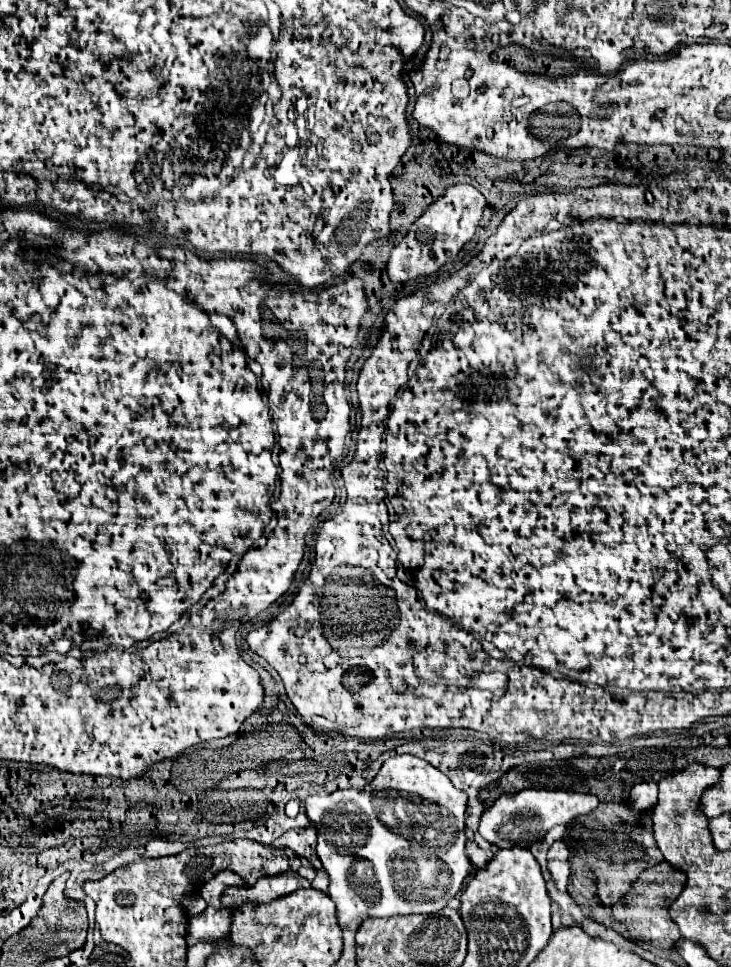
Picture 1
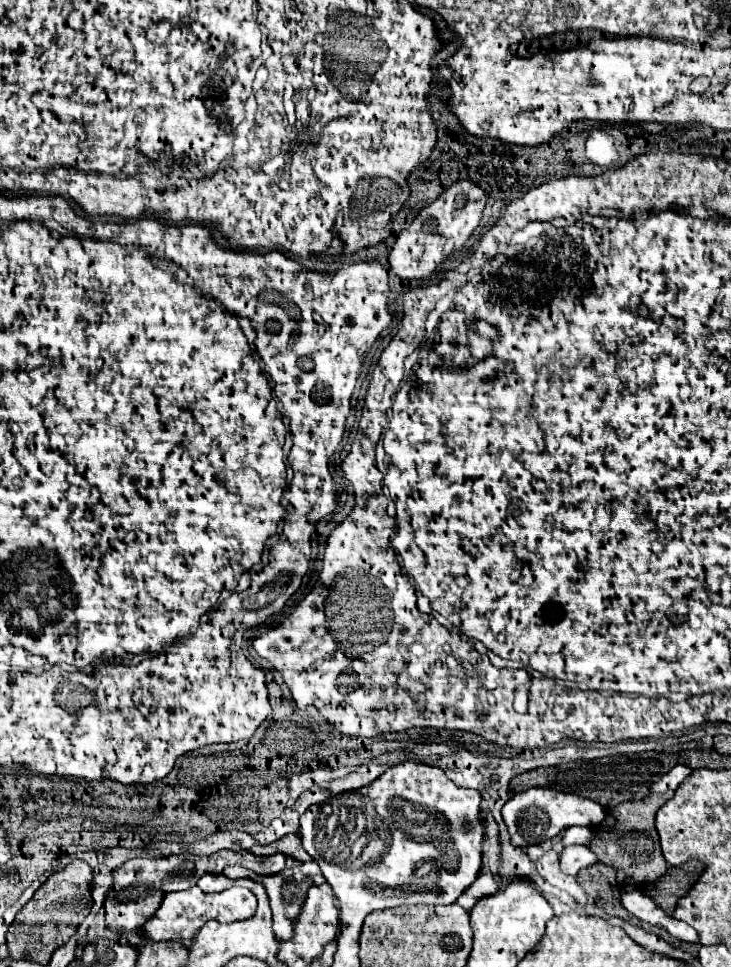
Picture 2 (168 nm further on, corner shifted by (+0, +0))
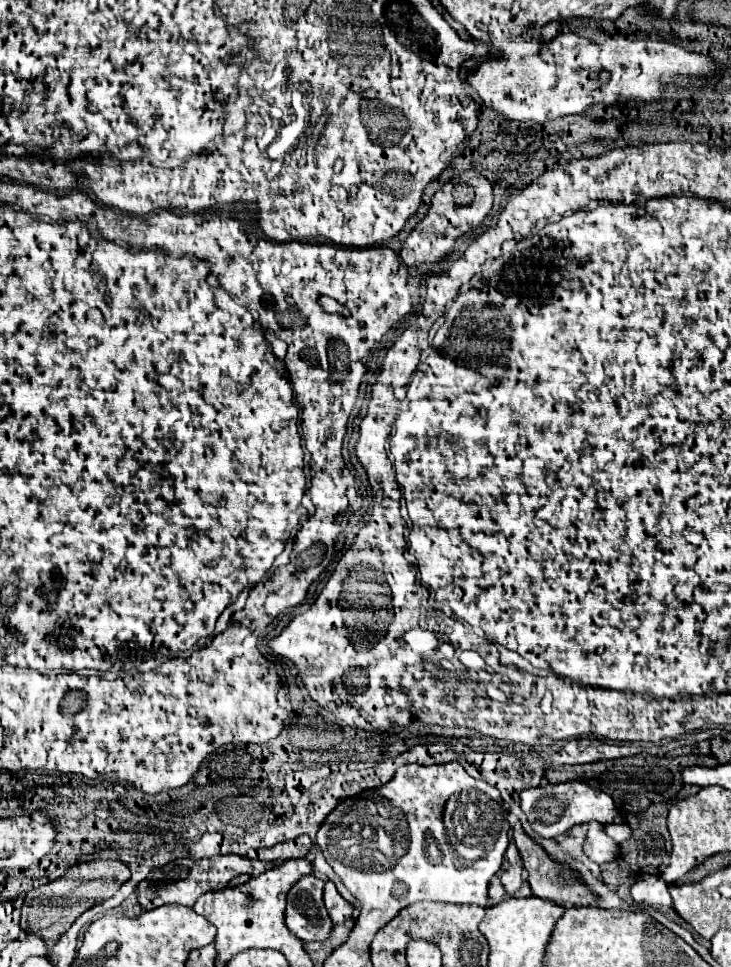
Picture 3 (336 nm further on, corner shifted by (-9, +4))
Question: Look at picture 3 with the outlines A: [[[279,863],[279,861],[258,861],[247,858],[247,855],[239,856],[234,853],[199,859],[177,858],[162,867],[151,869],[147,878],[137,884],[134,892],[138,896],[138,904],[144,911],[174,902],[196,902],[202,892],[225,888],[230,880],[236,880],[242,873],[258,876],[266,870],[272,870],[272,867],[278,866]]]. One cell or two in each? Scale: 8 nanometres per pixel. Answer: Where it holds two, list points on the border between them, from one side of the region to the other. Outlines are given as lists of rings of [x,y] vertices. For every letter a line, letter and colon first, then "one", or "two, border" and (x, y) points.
A: one

